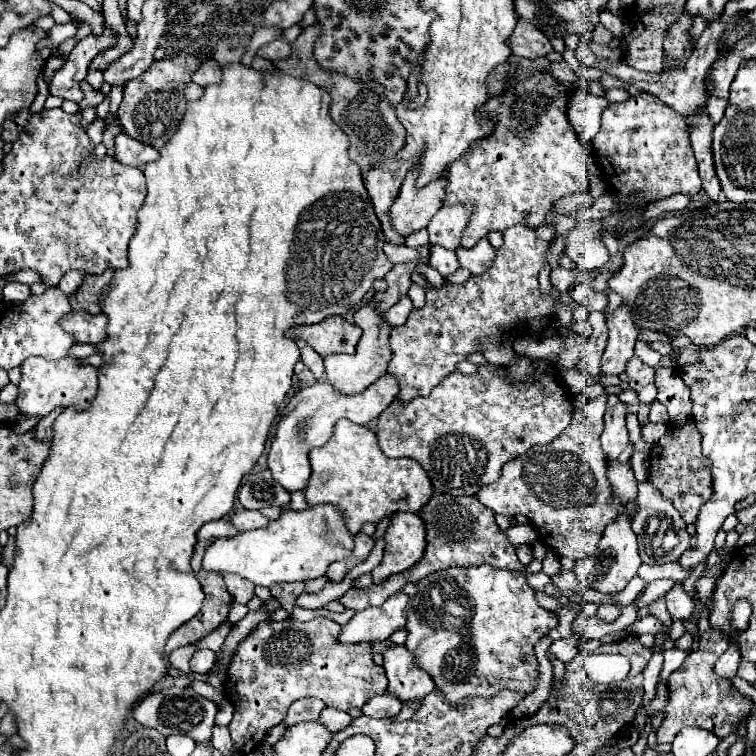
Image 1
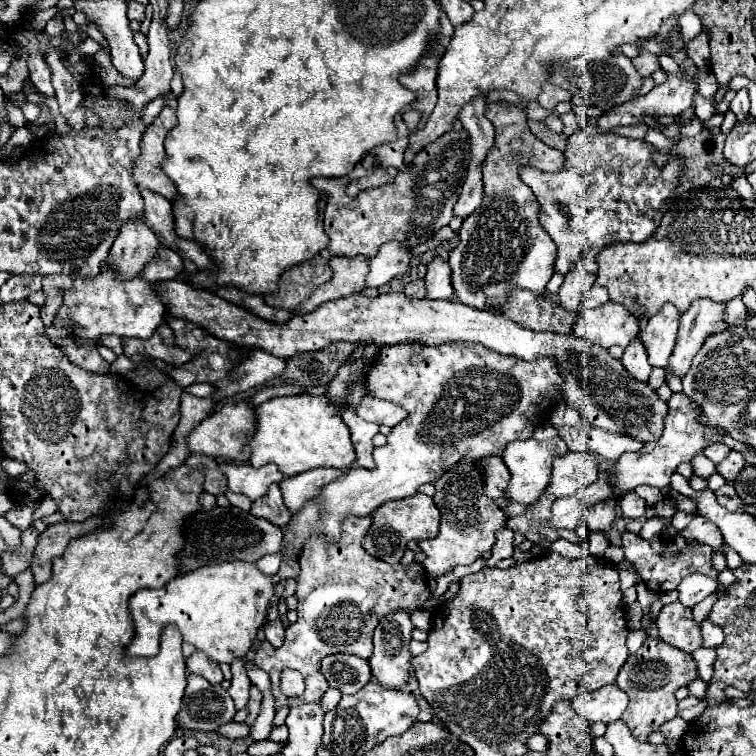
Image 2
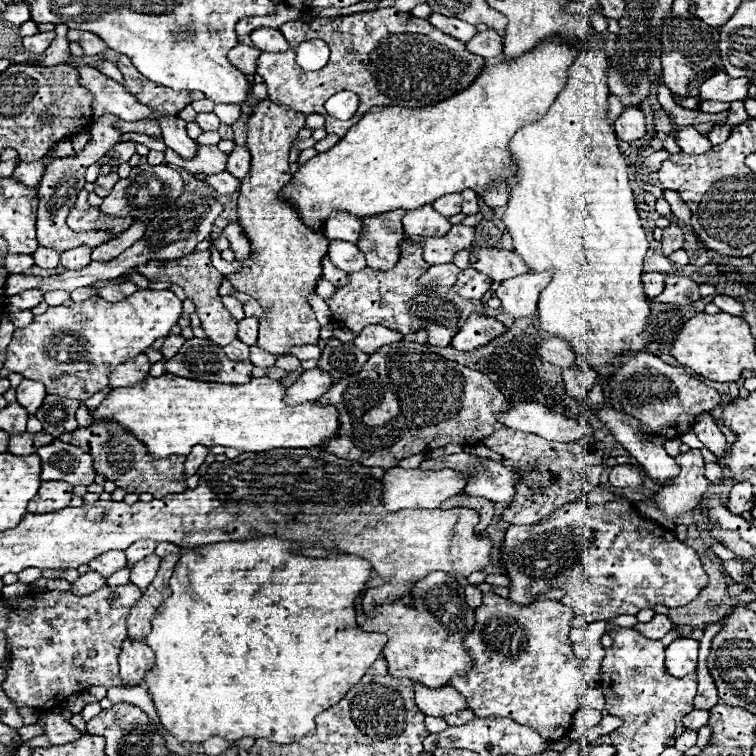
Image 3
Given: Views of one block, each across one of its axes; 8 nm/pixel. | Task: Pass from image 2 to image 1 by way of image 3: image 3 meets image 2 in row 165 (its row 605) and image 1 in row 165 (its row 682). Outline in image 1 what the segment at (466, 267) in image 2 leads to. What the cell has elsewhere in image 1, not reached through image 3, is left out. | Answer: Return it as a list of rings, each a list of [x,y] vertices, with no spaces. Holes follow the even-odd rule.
[[[538,72],[518,84],[504,96],[490,98],[482,108],[488,108],[492,114],[494,130],[488,138],[476,140],[470,146],[470,152],[456,160],[448,168],[448,186],[446,186],[446,200],[444,204],[462,204],[468,202],[474,206],[470,222],[462,234],[464,248],[472,248],[478,240],[486,238],[488,232],[504,232],[514,224],[524,224],[536,228],[544,222],[546,214],[550,212],[550,204],[566,194],[586,190],[586,154],[578,140],[576,130],[568,122],[566,110],[570,102],[570,92],[564,84],[552,78],[548,72]]]

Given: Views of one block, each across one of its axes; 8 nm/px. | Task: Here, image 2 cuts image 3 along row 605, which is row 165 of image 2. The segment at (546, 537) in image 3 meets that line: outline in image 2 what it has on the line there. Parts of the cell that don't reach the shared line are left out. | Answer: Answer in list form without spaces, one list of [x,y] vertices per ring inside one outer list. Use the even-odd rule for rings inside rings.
[[[598,132],[598,134],[574,134],[570,136],[566,144],[566,166],[560,172],[542,172],[538,168],[520,166],[518,174],[520,180],[526,182],[538,204],[540,204],[540,226],[550,234],[554,244],[558,246],[558,258],[556,258],[556,272],[566,276],[576,260],[584,256],[584,252],[596,248],[602,250],[608,242],[620,240],[620,242],[646,242],[650,240],[658,226],[662,210],[666,210],[668,200],[674,196],[674,192],[680,186],[680,178],[686,176],[686,164],[684,158],[678,154],[672,154],[670,160],[664,166],[656,166],[654,152],[658,148],[646,140],[634,140],[626,138],[614,132]]]

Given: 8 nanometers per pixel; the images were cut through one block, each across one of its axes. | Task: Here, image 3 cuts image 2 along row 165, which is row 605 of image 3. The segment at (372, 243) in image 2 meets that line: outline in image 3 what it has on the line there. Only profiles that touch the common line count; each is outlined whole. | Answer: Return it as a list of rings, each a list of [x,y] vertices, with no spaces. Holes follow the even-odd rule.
[[[434,572],[412,588],[410,606],[402,604],[402,600],[394,600],[390,604],[376,606],[376,616],[368,618],[362,610],[362,604],[356,606],[358,624],[364,630],[376,630],[388,634],[388,644],[382,650],[382,656],[388,662],[388,670],[392,678],[410,678],[428,688],[448,686],[450,680],[474,668],[472,658],[464,650],[462,642],[470,634],[474,626],[474,610],[464,600],[464,588],[442,572]]]

